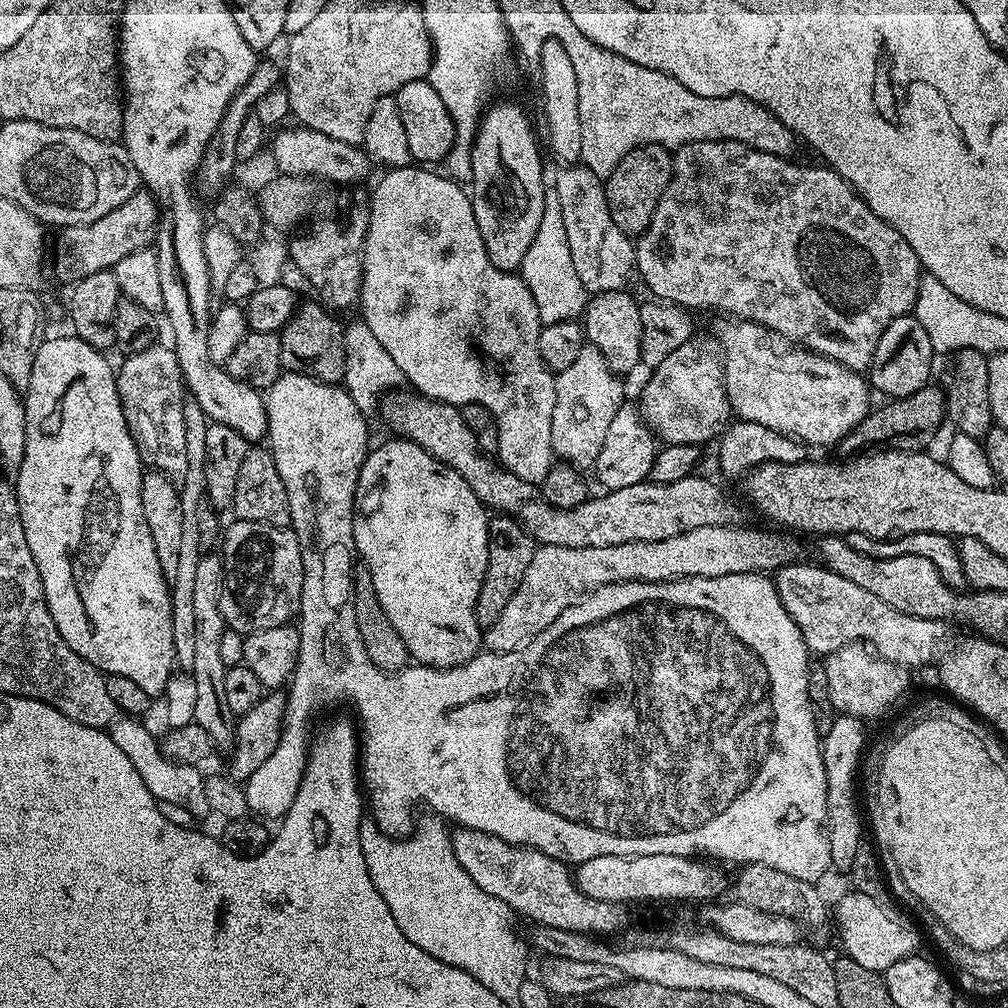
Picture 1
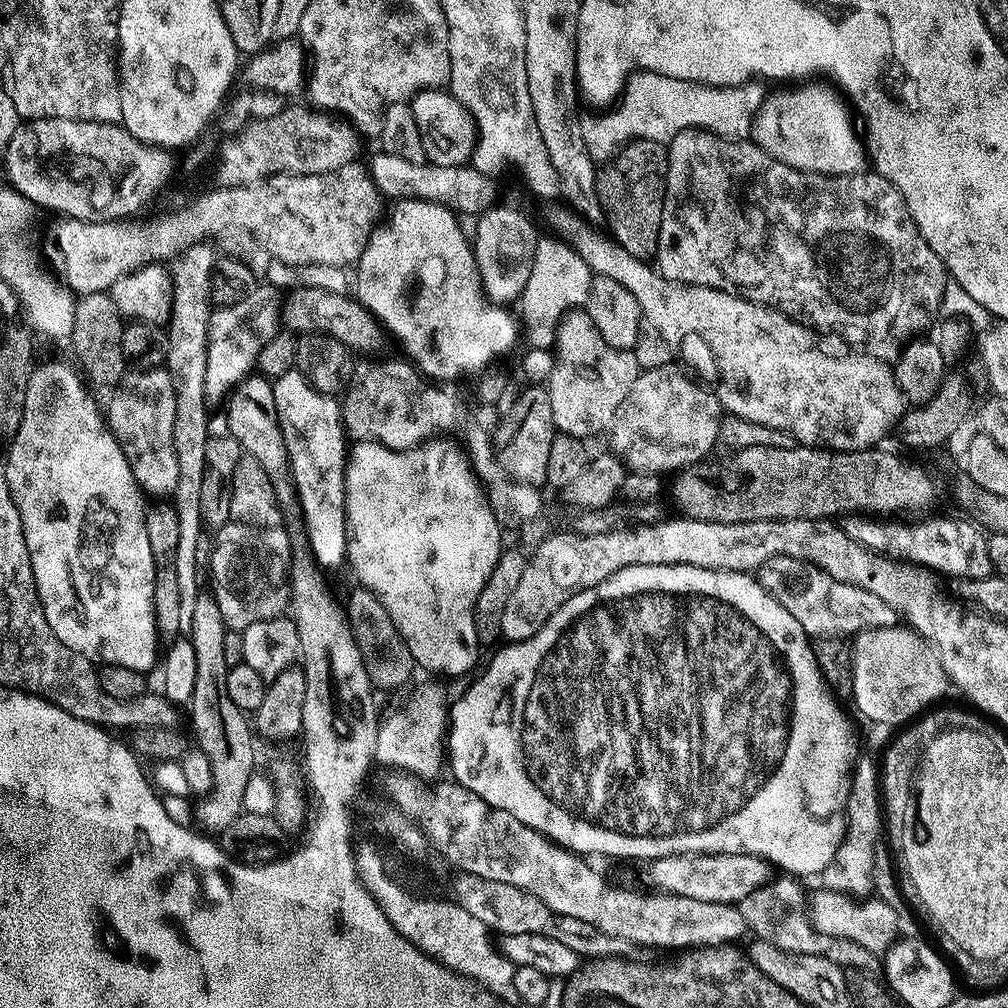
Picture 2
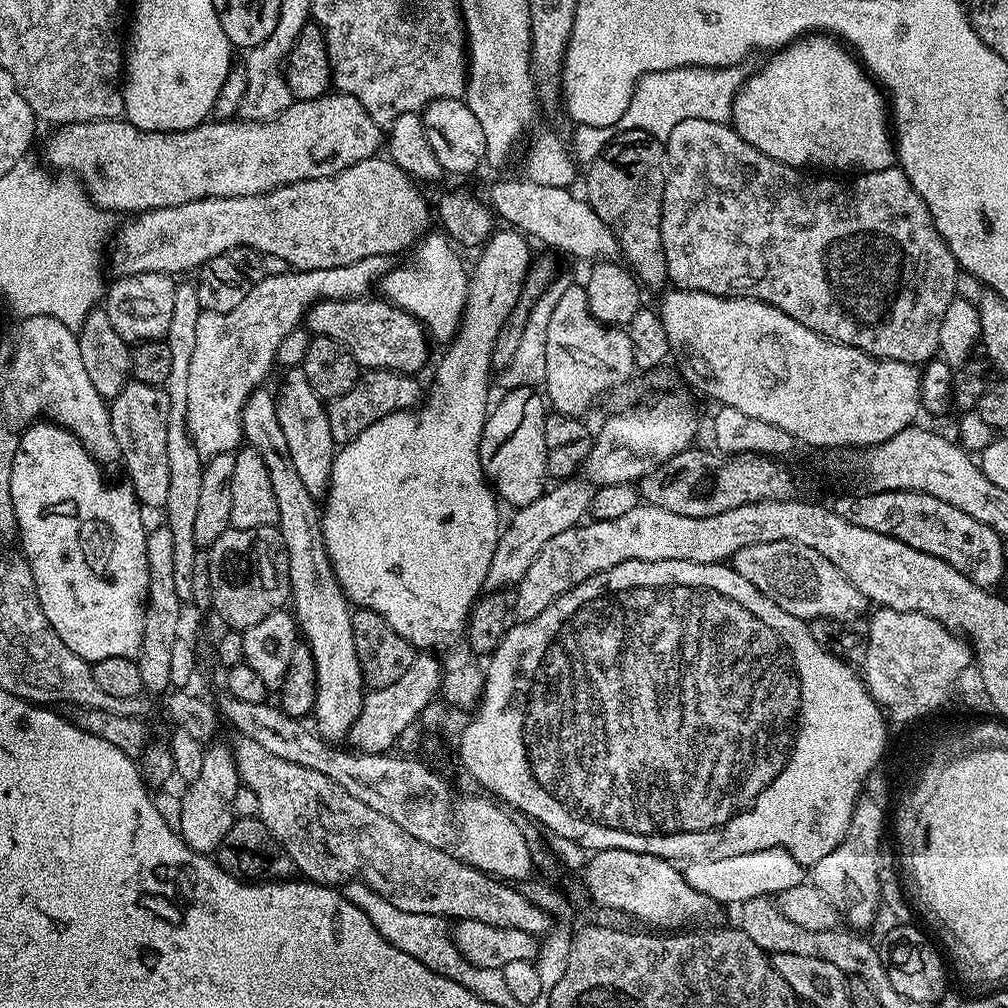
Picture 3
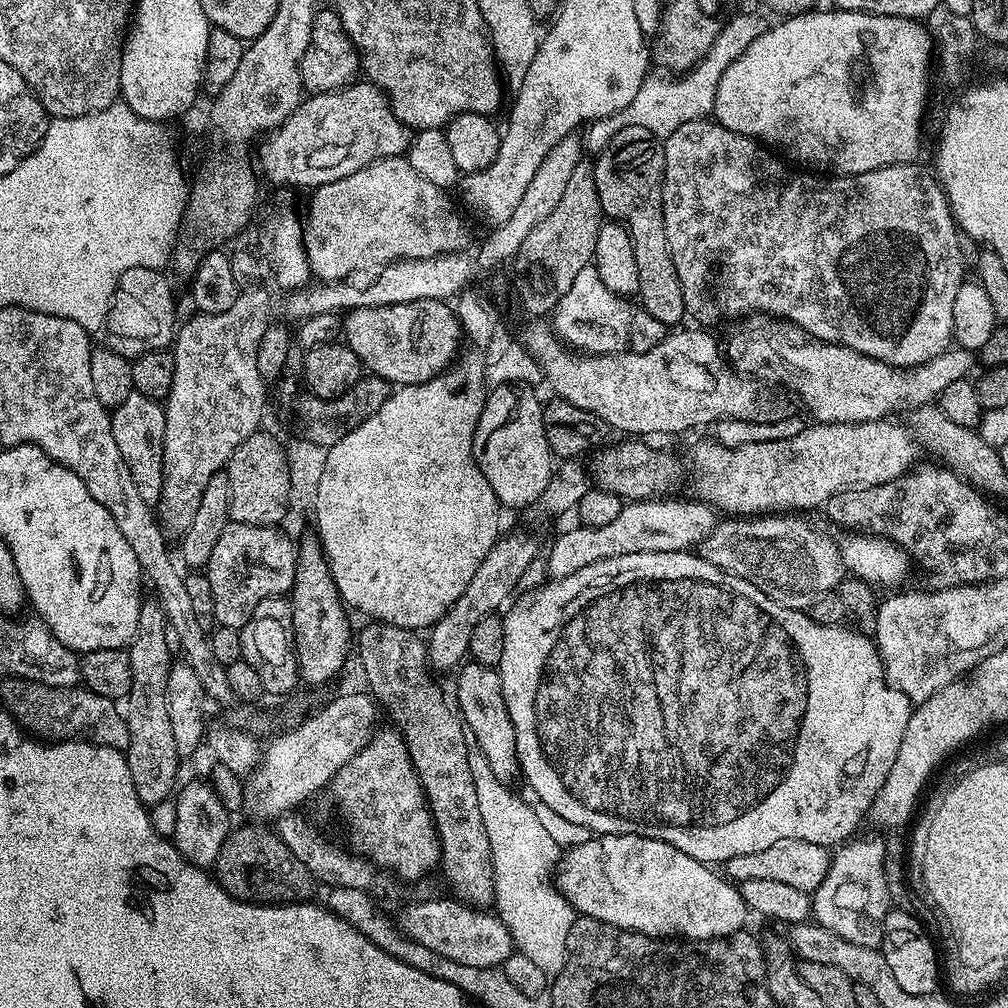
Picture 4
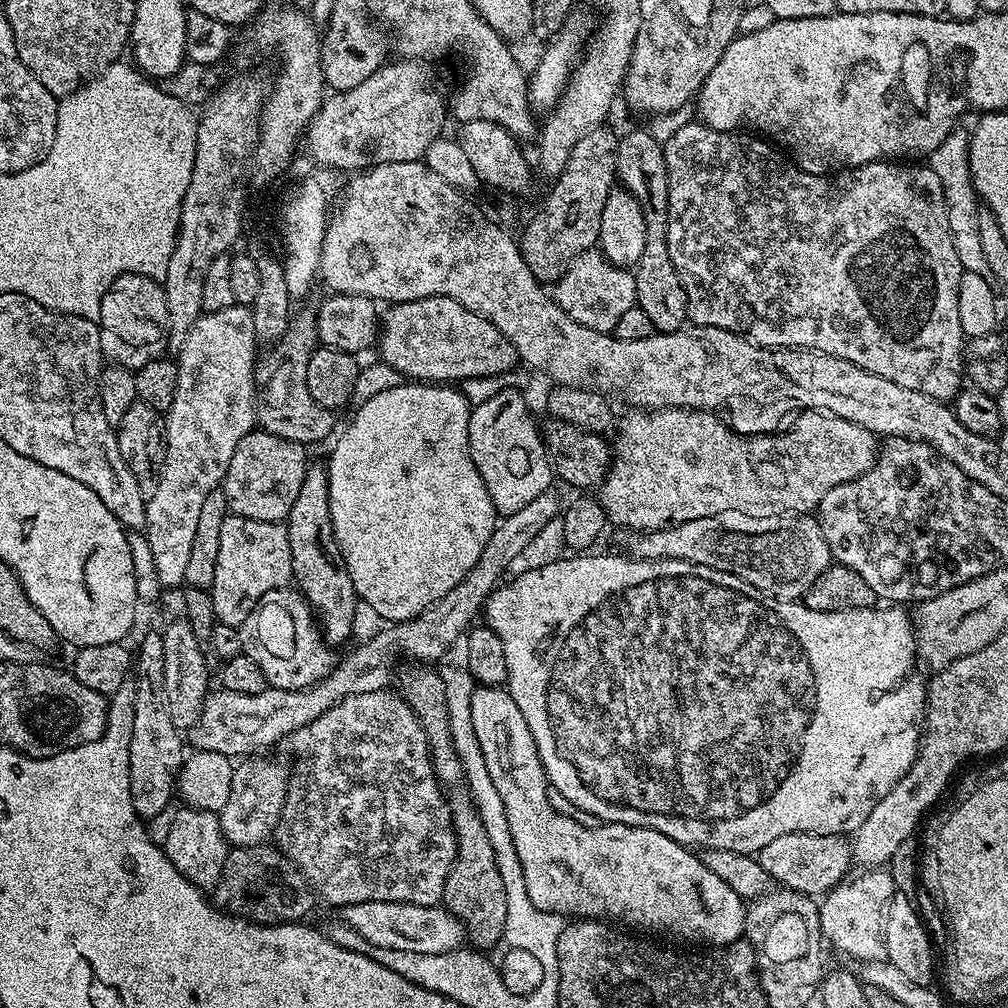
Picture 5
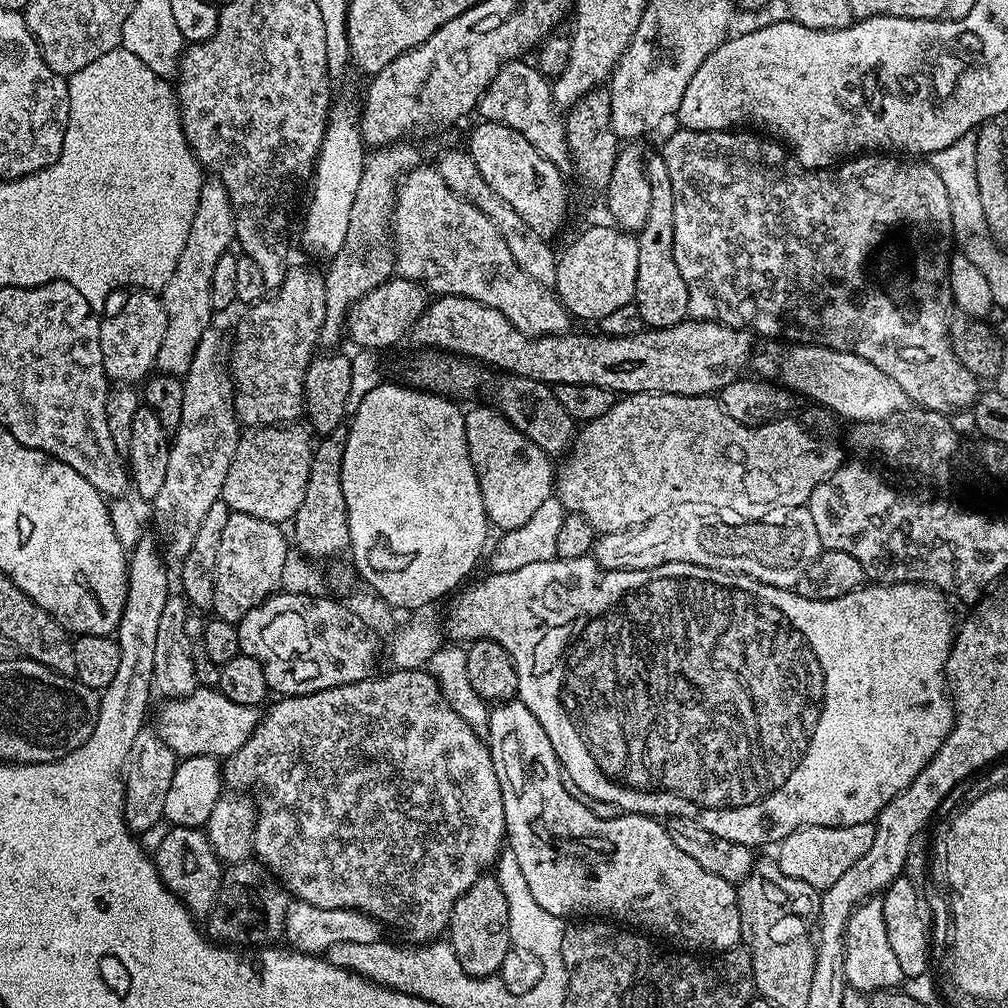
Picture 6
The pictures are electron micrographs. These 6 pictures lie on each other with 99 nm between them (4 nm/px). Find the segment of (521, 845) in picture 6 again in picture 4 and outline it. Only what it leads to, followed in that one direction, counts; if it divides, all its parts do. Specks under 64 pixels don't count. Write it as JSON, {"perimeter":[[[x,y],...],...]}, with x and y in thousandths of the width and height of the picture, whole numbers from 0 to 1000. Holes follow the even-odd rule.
{"perimeter":[[[471,657],[461,658],[455,667],[456,672],[452,675],[453,699],[451,698],[454,709],[461,723],[466,727],[471,741],[472,738],[476,741],[475,749],[480,757],[486,760],[486,764],[490,764],[490,772],[508,776],[508,773],[513,773],[516,756],[512,752],[510,720],[502,704],[502,696],[496,680],[496,668],[492,663],[483,663]],[[592,828],[583,832],[587,833],[564,845],[563,842],[558,849],[558,859],[553,860],[550,866],[552,880],[574,908],[608,917],[622,925],[636,925],[652,931],[717,933],[739,920],[738,912],[743,912],[744,906],[734,890],[733,880],[695,853],[685,851],[685,847],[677,847],[677,843],[661,835],[640,829]]]}

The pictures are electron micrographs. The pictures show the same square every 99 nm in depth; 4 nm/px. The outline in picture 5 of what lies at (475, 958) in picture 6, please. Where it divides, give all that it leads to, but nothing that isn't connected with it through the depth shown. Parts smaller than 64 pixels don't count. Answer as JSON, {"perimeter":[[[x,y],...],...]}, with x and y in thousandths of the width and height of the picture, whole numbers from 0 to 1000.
{"perimeter":[[[460,784],[445,785],[442,793],[452,828],[452,854],[442,871],[438,897],[460,916],[463,936],[469,941],[485,942],[500,933],[502,879],[498,879],[498,867],[494,867],[490,839],[486,839],[486,831],[482,831],[482,819],[478,819],[478,812],[472,807],[467,789]]]}

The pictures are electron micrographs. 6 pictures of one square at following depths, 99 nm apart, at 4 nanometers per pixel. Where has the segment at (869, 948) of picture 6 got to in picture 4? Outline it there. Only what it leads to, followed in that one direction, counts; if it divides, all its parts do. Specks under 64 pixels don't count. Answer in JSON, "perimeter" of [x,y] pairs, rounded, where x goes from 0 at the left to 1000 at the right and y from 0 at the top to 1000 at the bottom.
{"perimeter":[[[852,829],[832,838],[824,846],[825,857],[821,860],[819,871],[815,871],[815,879],[812,879],[809,885],[805,886],[806,909],[814,921],[831,927],[831,931],[839,935],[872,941],[877,936],[877,916],[879,907],[883,904],[881,876],[877,866],[877,833],[869,829]]]}

